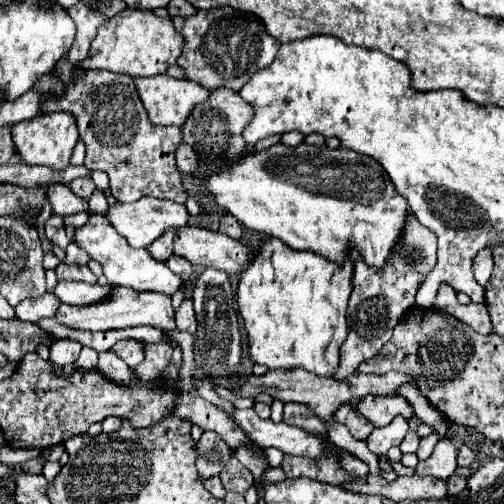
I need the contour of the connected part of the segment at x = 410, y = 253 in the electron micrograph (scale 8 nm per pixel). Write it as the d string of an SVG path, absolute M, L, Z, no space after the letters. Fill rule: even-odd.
M407 217L407 229L403 231L403 241L399 241L399 249L395 249L395 257L391 257L389 275L387 273L371 273L363 261L355 263L353 273L353 293L347 309L347 317L351 321L351 333L341 345L341 361L339 369L333 375L335 379L345 379L351 373L357 371L357 367L375 357L381 347L391 339L391 333L403 313L415 305L415 293L419 285L423 283L423 277L433 269L435 265L435 235L423 227L415 217Z

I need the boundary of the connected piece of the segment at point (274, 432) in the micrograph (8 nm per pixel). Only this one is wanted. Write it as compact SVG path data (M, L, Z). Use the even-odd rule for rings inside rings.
M235 409L231 419L245 431L245 435L259 445L261 449L277 447L283 453L319 457L319 453L329 451L315 435L305 433L299 427L291 427L287 423L273 423L271 419L261 419L255 409Z

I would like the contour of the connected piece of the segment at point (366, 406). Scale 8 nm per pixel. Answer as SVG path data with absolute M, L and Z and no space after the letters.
M363 397L357 405L359 413L363 413L375 427L389 425L397 415L405 417L407 421L415 415L409 401L405 397Z

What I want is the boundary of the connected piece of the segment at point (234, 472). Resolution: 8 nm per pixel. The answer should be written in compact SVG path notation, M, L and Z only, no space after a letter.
M235 457L227 461L225 469L219 473L219 479L227 491L235 491L241 495L255 483L253 473L247 467L243 467Z

